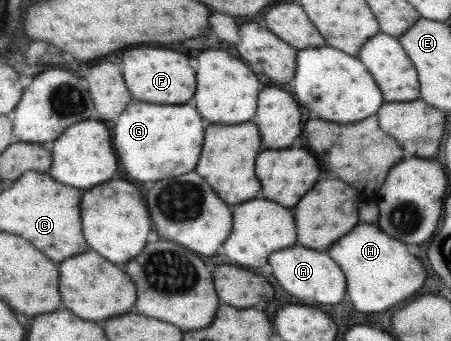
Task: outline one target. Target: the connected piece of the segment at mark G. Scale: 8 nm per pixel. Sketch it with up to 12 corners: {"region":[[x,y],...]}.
{"region":[[131,102],[111,140],[127,176],[195,170],[209,122],[187,104]]}

